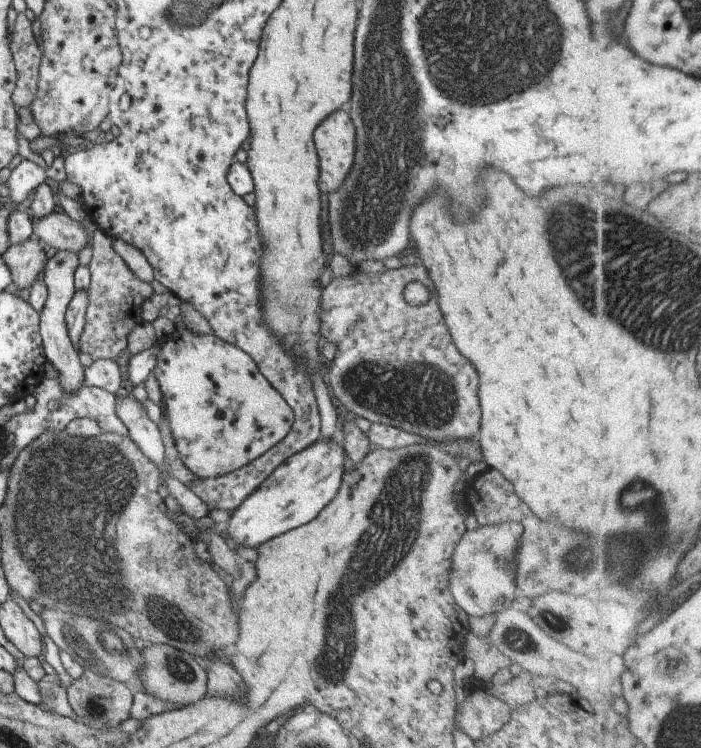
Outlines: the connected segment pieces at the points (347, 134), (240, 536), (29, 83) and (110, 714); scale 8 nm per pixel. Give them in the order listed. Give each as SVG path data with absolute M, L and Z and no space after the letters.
M344 110L328 116L316 128L314 142L320 156L320 190L322 194L332 194L355 164L356 130L350 116Z
M320 439L276 468L253 494L231 512L231 518L223 527L231 541L229 544L233 552L236 552L234 548L240 547L258 548L264 542L316 518L318 512L338 493L345 472L345 455L343 448L335 440Z
M18 13L9 40L17 71L15 90L11 98L15 106L30 107L36 97L43 50L38 46L31 22L24 13Z
M86 669L78 680L67 688L67 700L83 724L94 729L118 728L125 719L130 718L133 691L128 684L118 682L107 674L95 674Z

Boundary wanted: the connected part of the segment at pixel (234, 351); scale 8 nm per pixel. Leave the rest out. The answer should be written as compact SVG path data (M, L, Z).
M181 321L176 322L173 334L158 338L155 345L158 342L162 346L152 371L162 391L162 406L182 463L200 479L220 477L251 464L292 429L294 414L290 406L259 372L256 362L240 348L212 333L194 333Z

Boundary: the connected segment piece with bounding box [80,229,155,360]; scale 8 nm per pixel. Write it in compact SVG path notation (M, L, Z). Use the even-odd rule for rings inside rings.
M97 229L91 238L93 256L89 263L91 284L87 291L87 312L85 326L80 342L80 352L88 353L92 359L116 359L118 354L127 348L127 336L134 326L142 322L142 304L151 298L155 292L150 283L140 281L126 266L123 259L114 251L112 238Z

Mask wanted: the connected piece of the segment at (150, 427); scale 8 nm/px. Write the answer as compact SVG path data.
M117 396L116 413L127 429L129 439L156 467L167 466L160 430L134 396Z

